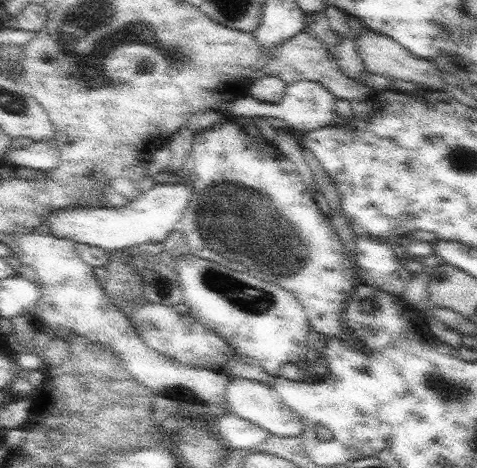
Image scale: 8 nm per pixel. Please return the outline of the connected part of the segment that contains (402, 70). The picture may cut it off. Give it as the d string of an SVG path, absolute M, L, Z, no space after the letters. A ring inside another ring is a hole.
M365 28L364 32L356 37L356 46L358 54L362 57L370 73L382 74L389 76L391 79L409 80L420 85L422 89L432 89L433 91L444 91L446 89L446 81L439 71L439 66L434 61L412 54L406 47L403 47L402 44L396 42L396 39L390 38L390 36Z

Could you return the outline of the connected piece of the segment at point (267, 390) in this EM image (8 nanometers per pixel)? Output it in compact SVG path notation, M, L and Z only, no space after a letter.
M232 378L227 386L226 399L232 414L258 424L272 435L295 437L303 434L305 424L301 417L282 400L272 384L260 383L258 380L248 380L248 378Z

